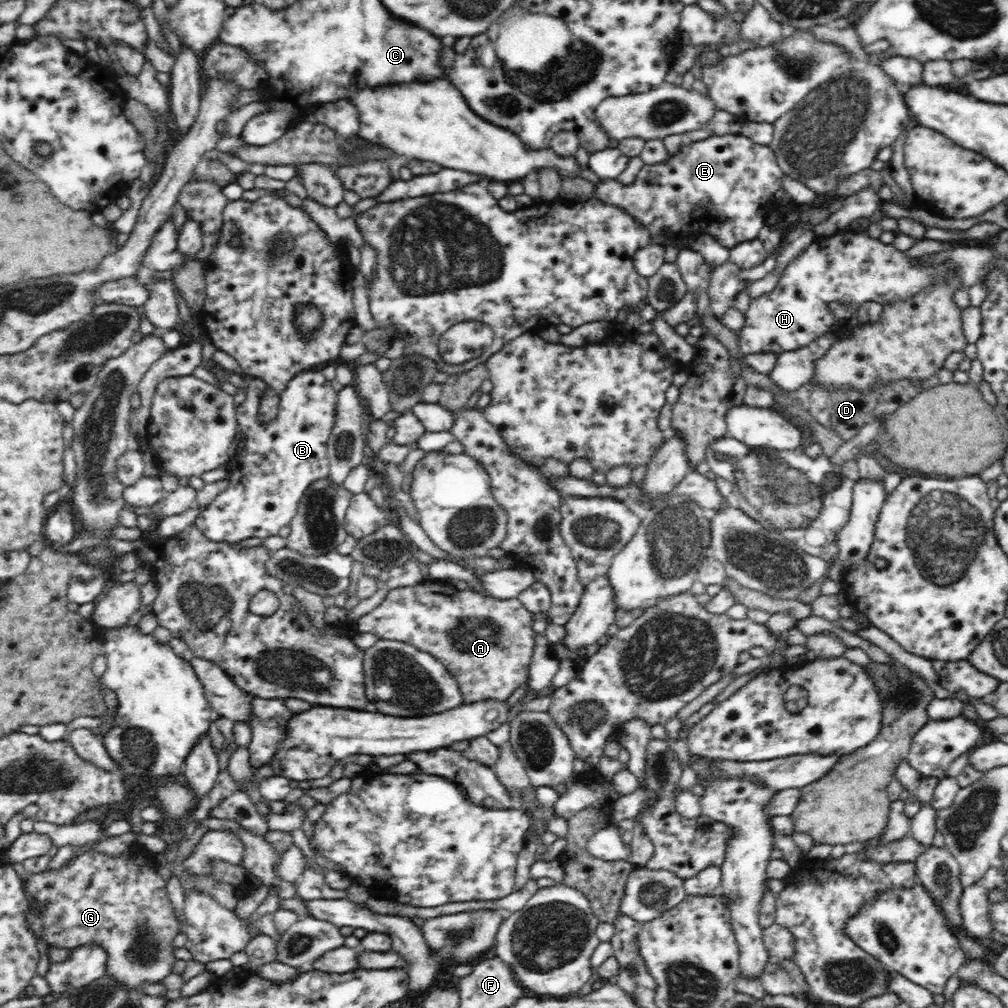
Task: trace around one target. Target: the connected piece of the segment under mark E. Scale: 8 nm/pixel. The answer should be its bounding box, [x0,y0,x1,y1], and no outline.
[594,134,785,248]

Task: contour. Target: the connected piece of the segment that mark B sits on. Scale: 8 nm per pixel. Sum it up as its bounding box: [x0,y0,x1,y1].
[195,367,338,544]

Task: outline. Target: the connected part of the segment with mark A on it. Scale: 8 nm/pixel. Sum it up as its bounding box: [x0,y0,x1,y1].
[352,581,548,704]

